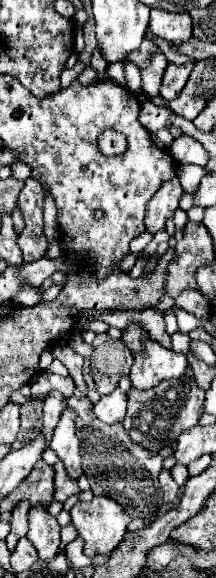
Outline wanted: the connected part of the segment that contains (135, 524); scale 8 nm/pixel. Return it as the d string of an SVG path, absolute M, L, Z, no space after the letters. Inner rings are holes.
M79 388L67 400L67 408L71 408L77 414L75 424L77 424L77 430L79 430L77 434L81 440L83 472L91 484L93 494L103 492L105 496L111 496L115 500L131 500L131 506L129 506L129 514L133 518L131 530L145 528L147 524L151 524L157 518L159 508L163 506L163 494L161 494L161 486L159 486L157 476L163 468L161 466L163 458L167 458L171 454L171 448L165 448L157 456L151 456L145 448L131 442L123 424L107 426L107 424L99 422L95 418L95 414L91 412L91 400L85 398L79 392ZM133 484L135 484L135 488L133 488Z

